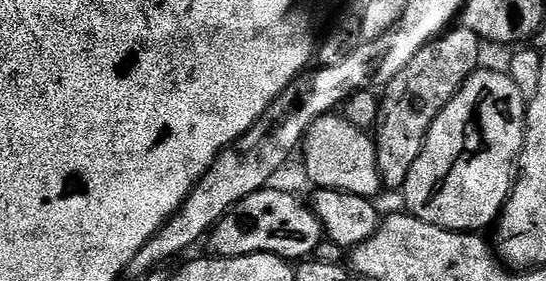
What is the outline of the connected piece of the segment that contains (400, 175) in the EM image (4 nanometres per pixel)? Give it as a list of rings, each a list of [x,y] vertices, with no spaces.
[[[462,25],[456,26],[434,39],[429,45],[425,45],[425,49],[421,49],[421,53],[417,53],[417,57],[413,57],[413,61],[409,61],[409,65],[405,65],[405,69],[401,69],[401,73],[397,73],[397,77],[393,77],[393,81],[387,84],[387,96],[384,94],[379,104],[379,125],[373,132],[377,165],[384,188],[402,189],[405,185],[409,169],[413,169],[413,161],[417,161],[433,121],[439,116],[441,109],[445,109],[448,101],[465,85],[468,77],[474,71],[480,70],[479,58],[483,55],[483,47],[485,48],[484,40],[480,39],[477,33]]]

